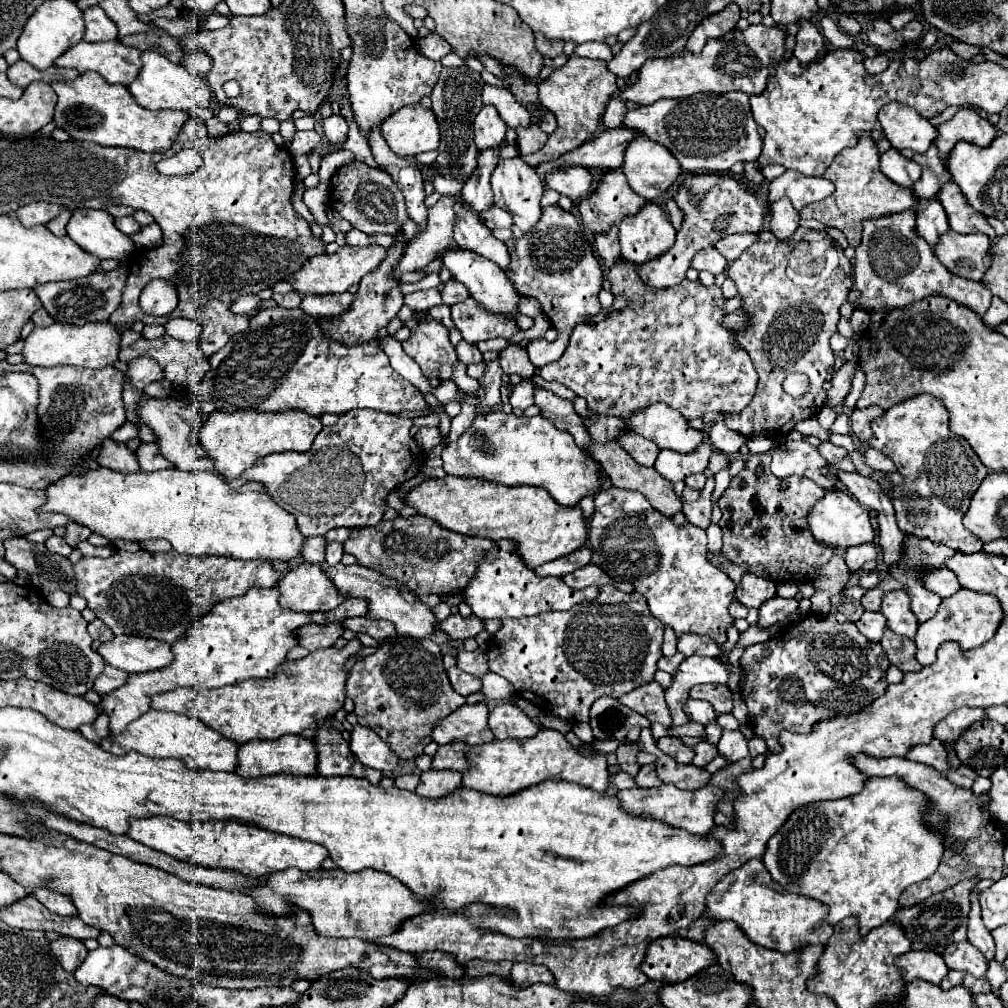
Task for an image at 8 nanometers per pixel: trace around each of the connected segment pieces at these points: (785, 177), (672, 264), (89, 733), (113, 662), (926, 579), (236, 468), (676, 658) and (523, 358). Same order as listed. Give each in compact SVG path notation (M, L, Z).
M786 170L782 176L770 182L770 192L768 200L776 202L782 196L788 196L792 206L796 210L802 210L804 206L824 200L832 194L834 186L830 180L820 178L820 176L804 176L798 174L796 170Z
M686 174L682 186L676 192L676 204L684 210L682 230L676 234L676 242L660 258L636 266L638 276L650 288L672 288L686 278L690 260L702 248L712 246L716 240L728 234L756 234L764 224L768 202L748 192L736 178L720 174Z
M100 712L100 716L96 718L96 722L92 722L92 724L83 724L80 726L78 732L84 734L84 738L90 740L90 742L96 742L96 744L102 742L104 738L110 736L110 732L108 732L108 716L106 716L104 712Z
M114 636L98 648L98 654L106 664L126 670L128 674L160 670L174 658L170 644L140 636Z
M934 568L926 570L922 574L922 584L924 588L932 590L940 598L950 598L960 590L960 584L956 582L956 574L952 574L948 568Z
M304 410L286 412L212 412L210 418L198 430L198 438L204 444L210 458L216 462L216 472L226 478L238 478L246 468L254 466L260 458L272 452L308 452L314 438L322 430L322 422Z
M678 652L678 654L674 654L672 658L660 658L660 660L658 660L658 668L660 668L660 670L664 670L664 672L674 674L682 660L684 660L684 656Z
M512 344L512 346L506 346L502 352L500 352L500 366L504 370L506 376L512 376L512 374L518 374L520 378L524 380L530 380L538 368L532 366L532 362L528 360L528 354L524 348L520 348L518 344Z

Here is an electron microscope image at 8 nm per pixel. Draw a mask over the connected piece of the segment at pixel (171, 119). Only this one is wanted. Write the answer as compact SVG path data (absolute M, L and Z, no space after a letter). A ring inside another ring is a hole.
M84 72L70 82L54 82L52 88L58 94L54 122L74 140L90 140L102 146L124 146L142 152L166 152L188 118L188 114L180 110L144 110L132 98L128 88L108 84L98 72Z

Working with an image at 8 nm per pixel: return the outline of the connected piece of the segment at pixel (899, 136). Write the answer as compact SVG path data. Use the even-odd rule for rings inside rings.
M898 102L882 106L878 112L878 122L882 124L884 136L896 150L910 148L924 154L936 138L936 128L926 118L916 114L914 108Z

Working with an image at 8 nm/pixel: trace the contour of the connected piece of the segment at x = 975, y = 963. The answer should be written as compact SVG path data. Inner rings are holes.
M956 942L950 944L944 954L942 954L946 966L950 970L964 970L972 974L974 978L982 978L984 972L988 970L988 962L982 956L980 950L976 950L970 942Z

